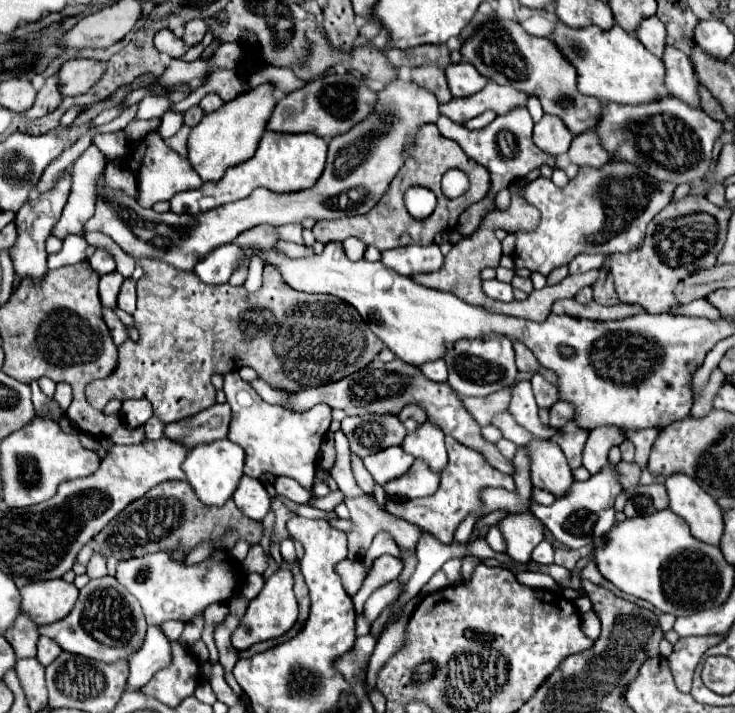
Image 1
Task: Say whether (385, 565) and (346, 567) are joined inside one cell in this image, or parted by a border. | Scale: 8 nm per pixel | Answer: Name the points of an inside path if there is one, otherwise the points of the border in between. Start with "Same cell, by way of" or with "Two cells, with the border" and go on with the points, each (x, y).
Two cells, with the border (352, 597), (354, 597), (358, 593), (358, 590), (360, 590), (363, 581), (367, 578), (367, 573), (369, 573), (369, 569)

